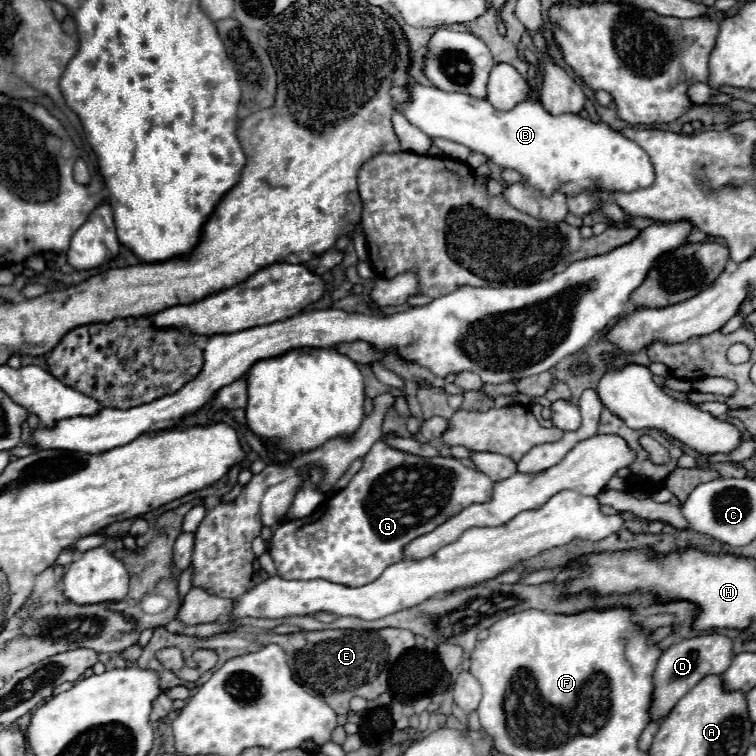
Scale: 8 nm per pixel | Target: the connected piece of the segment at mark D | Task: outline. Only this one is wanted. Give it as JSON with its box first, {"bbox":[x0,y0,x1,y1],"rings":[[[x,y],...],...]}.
{"bbox":[650,633,734,719],"rings":[[[708,633],[700,637],[682,639],[674,643],[672,647],[668,647],[658,659],[658,665],[654,671],[654,699],[652,699],[650,717],[652,719],[666,717],[670,709],[680,701],[680,697],[684,697],[702,677],[712,675],[712,673],[722,675],[730,667],[732,659],[734,659],[732,639],[720,633]]]}

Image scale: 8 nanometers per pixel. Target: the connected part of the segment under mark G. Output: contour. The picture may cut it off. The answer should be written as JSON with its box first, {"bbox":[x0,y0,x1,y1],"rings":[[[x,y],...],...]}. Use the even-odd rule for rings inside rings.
{"bbox":[270,441,494,587],"rings":[[[376,441],[376,443],[372,445],[372,449],[368,451],[368,455],[364,457],[362,469],[350,479],[350,483],[348,483],[342,491],[334,493],[328,501],[324,501],[310,517],[292,519],[292,521],[284,521],[284,523],[278,525],[278,529],[274,531],[272,541],[270,541],[270,555],[272,555],[274,563],[276,563],[278,577],[282,577],[282,579],[326,579],[326,581],[342,583],[342,585],[350,585],[350,587],[354,587],[354,585],[364,585],[364,583],[372,583],[372,579],[378,579],[380,573],[382,573],[388,565],[398,563],[398,561],[404,559],[402,549],[404,549],[406,543],[410,543],[410,541],[412,541],[414,537],[418,537],[418,535],[430,533],[432,529],[436,529],[438,525],[442,525],[446,519],[450,519],[452,515],[460,513],[460,511],[466,509],[468,505],[490,501],[490,499],[492,499],[492,487],[494,487],[494,481],[492,481],[488,475],[484,475],[484,473],[478,471],[478,469],[472,469],[472,467],[464,465],[464,463],[462,463],[460,459],[456,459],[456,457],[442,457],[442,455],[438,455],[438,457],[418,457],[418,455],[412,455],[412,453],[396,451],[396,449],[388,447],[384,441]],[[428,505],[434,505],[434,507],[436,507],[436,513],[434,513],[432,517],[426,517],[426,513],[424,513],[424,509],[428,509]]]}

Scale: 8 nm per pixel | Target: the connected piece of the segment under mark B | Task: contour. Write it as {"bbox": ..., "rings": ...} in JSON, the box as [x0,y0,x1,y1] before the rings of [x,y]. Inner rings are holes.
{"bbox":[390,83,654,195],"rings":[[[408,83],[408,85],[392,85],[390,97],[396,107],[412,125],[424,131],[428,137],[444,137],[456,143],[470,147],[472,151],[484,153],[492,163],[500,167],[510,167],[522,173],[522,181],[528,181],[544,195],[552,195],[554,191],[562,191],[564,195],[574,195],[580,191],[592,191],[602,187],[606,191],[636,191],[650,187],[654,183],[652,163],[642,147],[608,127],[606,123],[592,123],[590,119],[582,119],[578,115],[550,115],[544,111],[540,99],[530,97],[524,103],[516,105],[510,111],[494,109],[486,99],[478,99],[464,93],[448,93],[432,85]]]}

